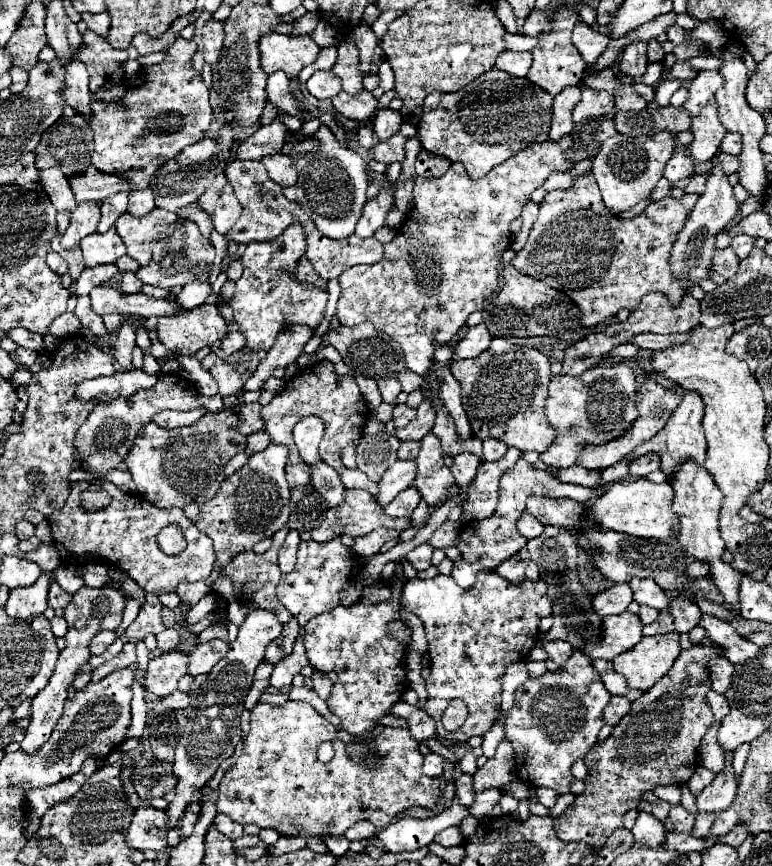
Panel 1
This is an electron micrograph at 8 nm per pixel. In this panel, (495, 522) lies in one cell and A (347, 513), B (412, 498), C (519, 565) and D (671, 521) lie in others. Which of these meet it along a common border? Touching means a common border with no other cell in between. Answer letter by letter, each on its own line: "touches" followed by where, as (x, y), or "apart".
A: apart
B: apart
C: touches (508, 558)
D: touches (593, 499)

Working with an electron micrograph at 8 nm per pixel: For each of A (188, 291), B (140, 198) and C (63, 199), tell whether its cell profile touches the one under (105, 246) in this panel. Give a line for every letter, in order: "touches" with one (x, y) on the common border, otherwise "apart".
A: apart
B: apart
C: apart

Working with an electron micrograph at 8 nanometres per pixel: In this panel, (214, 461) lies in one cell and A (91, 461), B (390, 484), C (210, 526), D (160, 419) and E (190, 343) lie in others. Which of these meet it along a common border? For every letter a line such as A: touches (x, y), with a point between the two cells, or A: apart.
A: touches (135, 439)
B: apart
C: touches (214, 494)
D: touches (177, 427)
E: apart

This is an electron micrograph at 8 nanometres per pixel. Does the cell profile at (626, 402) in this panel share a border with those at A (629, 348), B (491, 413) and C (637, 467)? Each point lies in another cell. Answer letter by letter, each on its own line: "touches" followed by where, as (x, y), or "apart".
A: touches (618, 359)
B: touches (547, 417)
C: apart

